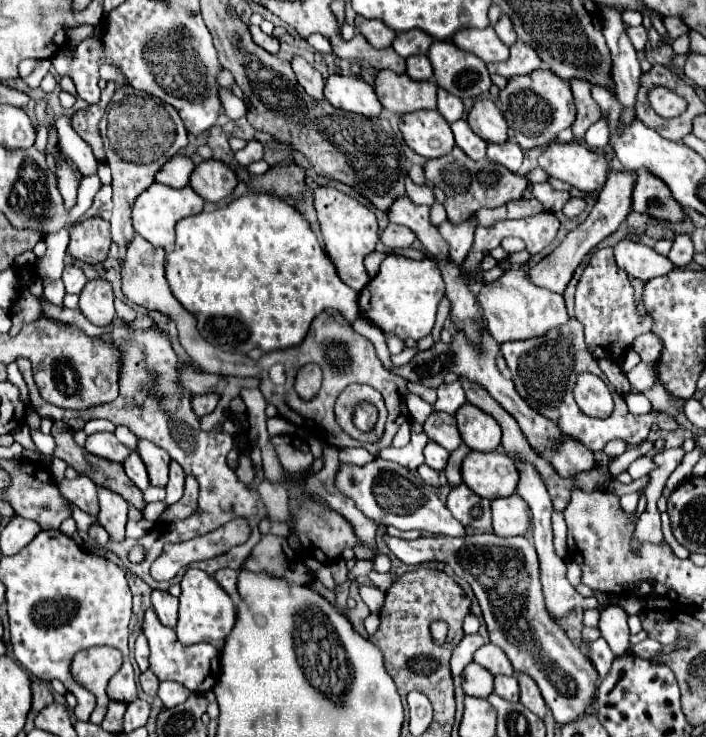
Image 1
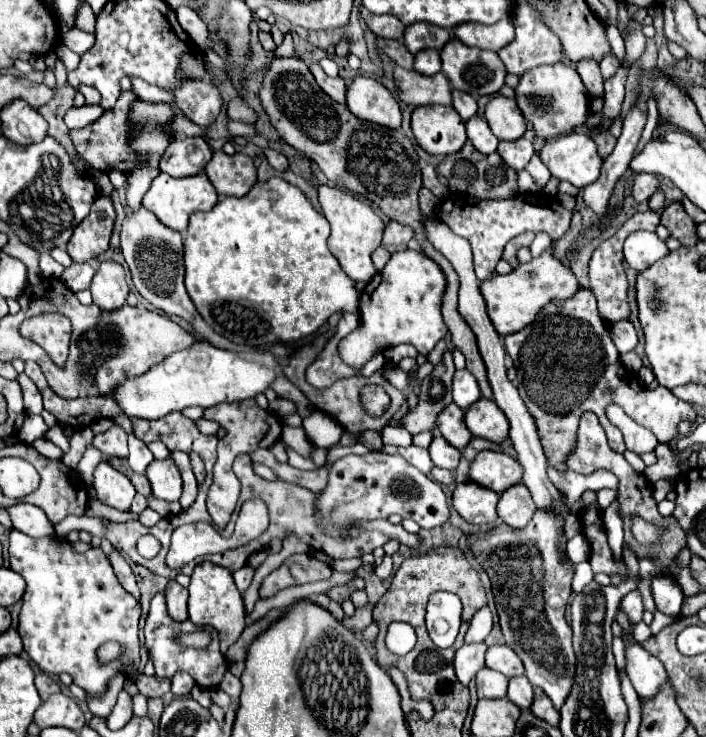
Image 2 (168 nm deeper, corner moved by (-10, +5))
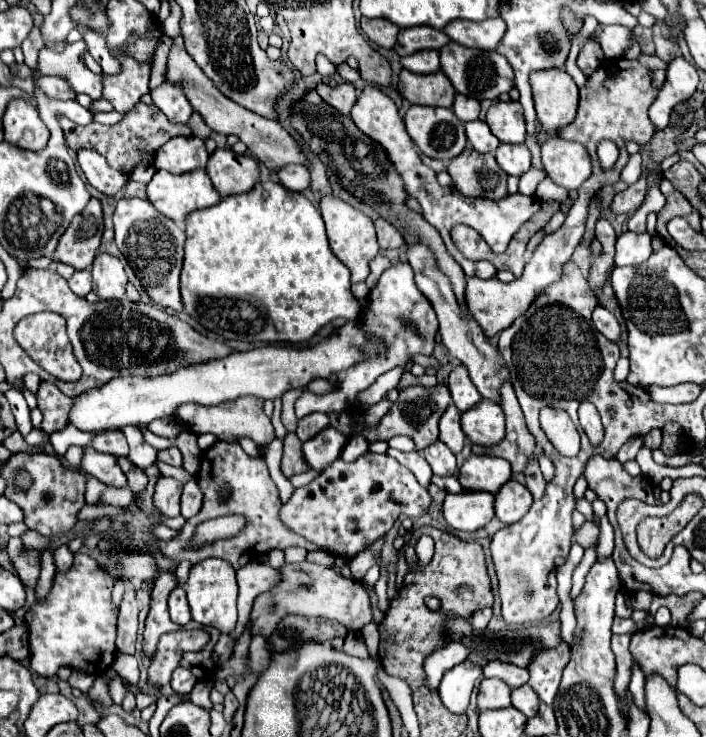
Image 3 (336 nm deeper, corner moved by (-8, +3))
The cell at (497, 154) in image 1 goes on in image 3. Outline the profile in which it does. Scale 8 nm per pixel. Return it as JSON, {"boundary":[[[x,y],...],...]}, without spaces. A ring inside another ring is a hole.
{"boundary":[[[499,144],[495,158],[497,164],[513,176],[521,176],[531,168],[531,152],[525,144]]]}

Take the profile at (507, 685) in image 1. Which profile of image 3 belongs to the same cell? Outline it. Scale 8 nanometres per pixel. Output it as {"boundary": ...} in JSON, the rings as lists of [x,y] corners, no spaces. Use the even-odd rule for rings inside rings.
{"boundary":[[[523,684],[523,686],[511,690],[511,704],[513,704],[517,710],[521,710],[527,718],[531,718],[533,714],[537,714],[539,698],[537,698],[537,694],[533,692],[531,686]]]}

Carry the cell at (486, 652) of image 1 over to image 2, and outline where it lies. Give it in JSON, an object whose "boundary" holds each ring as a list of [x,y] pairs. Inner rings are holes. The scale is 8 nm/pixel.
{"boundary":[[[491,646],[487,650],[485,666],[501,672],[507,678],[523,676],[523,662],[519,660],[519,656],[509,646]]]}

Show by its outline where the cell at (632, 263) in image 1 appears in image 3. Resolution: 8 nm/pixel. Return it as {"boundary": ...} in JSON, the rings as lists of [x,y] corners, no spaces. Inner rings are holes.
{"boundary":[[[623,232],[615,244],[615,266],[639,266],[653,254],[647,232]]]}

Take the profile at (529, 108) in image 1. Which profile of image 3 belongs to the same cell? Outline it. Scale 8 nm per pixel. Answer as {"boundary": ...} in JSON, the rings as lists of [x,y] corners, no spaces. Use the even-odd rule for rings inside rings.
{"boundary":[[[561,68],[533,72],[529,76],[537,120],[547,134],[571,124],[579,108],[579,88]]]}

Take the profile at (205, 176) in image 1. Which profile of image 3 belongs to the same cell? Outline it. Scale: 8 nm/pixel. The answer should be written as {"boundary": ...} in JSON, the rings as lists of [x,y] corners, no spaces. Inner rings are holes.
{"boundary":[[[217,148],[209,156],[207,176],[223,198],[245,194],[259,180],[259,164],[253,158],[239,156],[229,148]]]}

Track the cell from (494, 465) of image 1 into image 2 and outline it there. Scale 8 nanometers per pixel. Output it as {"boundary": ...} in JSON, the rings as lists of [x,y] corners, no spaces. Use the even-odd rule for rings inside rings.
{"boundary":[[[495,450],[479,452],[475,460],[471,462],[471,470],[469,470],[469,478],[475,484],[483,488],[491,488],[497,494],[517,484],[521,476],[523,476],[521,464],[513,460],[511,456],[503,452],[495,452]]]}

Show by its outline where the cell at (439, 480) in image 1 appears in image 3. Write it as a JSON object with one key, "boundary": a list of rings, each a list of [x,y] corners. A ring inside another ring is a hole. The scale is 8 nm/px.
{"boundary":[[[433,476],[431,482],[433,482],[437,488],[445,490],[445,492],[453,492],[453,494],[457,494],[457,492],[463,490],[461,484],[459,484],[459,480],[457,480],[457,476],[445,476],[445,478],[441,478],[441,476]]]}

